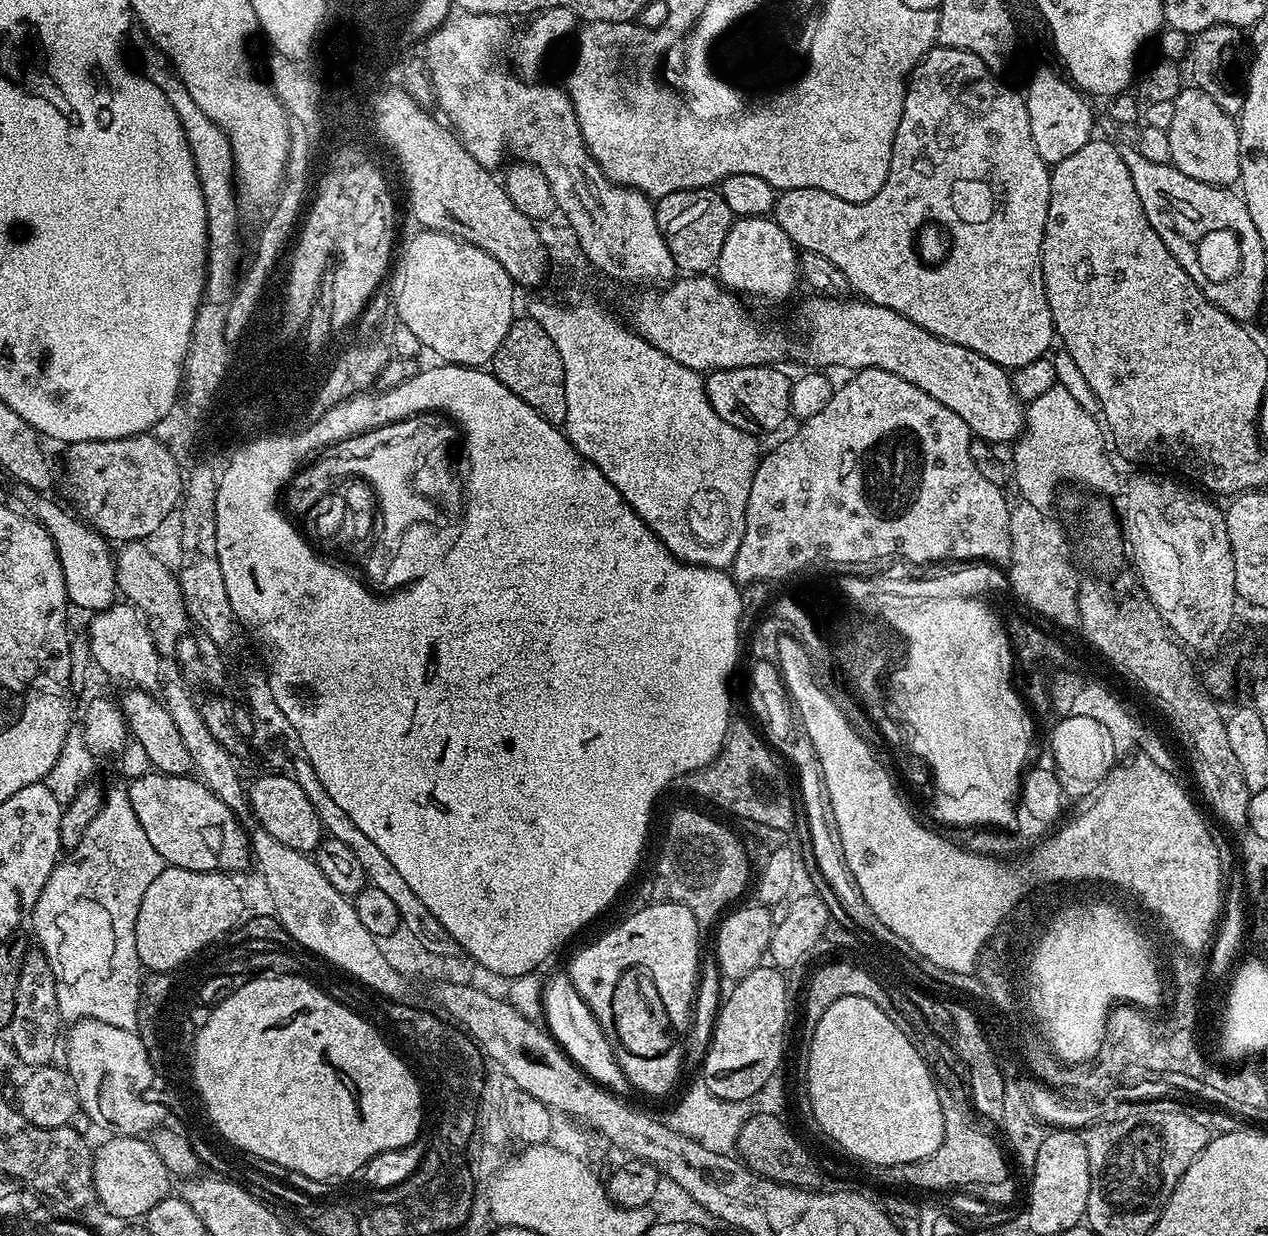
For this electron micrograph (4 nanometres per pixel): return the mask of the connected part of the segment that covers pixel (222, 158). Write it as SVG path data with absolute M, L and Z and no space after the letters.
M144 42L140 48L138 68L147 80L154 82L154 86L162 90L162 94L166 94L170 106L174 106L174 114L178 114L178 122L182 122L182 130L186 134L186 142L194 158L198 182L202 186L202 198L206 202L208 271L212 274L212 287L206 290L206 294L212 297L212 300L229 300L233 294L234 281L238 276L236 263L240 260L240 248L236 243L240 240L240 216L236 213L238 192L234 187L232 147L228 136L214 121L206 118L206 114L202 114L198 102L190 98L190 90L182 86L182 82L172 70L172 63L161 48L151 42Z

